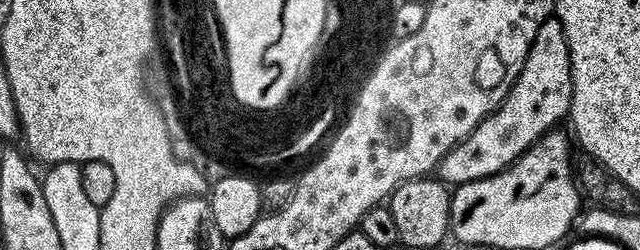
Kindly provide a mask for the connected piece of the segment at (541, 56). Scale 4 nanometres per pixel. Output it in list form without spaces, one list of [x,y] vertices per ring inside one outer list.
[[[550,17],[538,29],[536,40],[528,50],[526,61],[522,65],[520,75],[513,83],[504,100],[500,102],[492,114],[487,115],[477,127],[465,137],[461,143],[456,143],[446,157],[442,157],[438,168],[438,175],[445,184],[459,185],[473,183],[479,179],[490,177],[494,173],[504,171],[530,145],[537,143],[547,131],[559,128],[560,122],[569,118],[572,109],[572,66],[570,65],[570,49],[566,45],[566,33],[562,29],[559,19]]]

